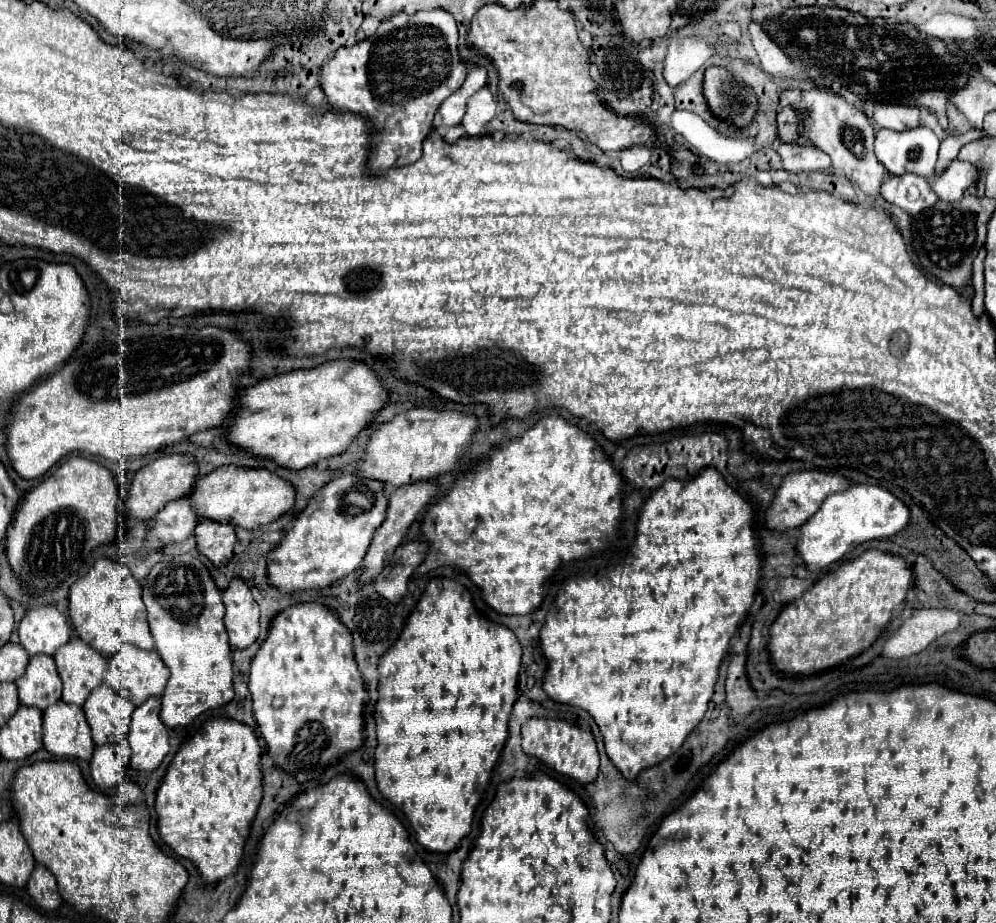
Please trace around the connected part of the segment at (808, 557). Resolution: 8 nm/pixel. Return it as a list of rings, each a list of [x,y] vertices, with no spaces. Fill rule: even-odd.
[[[867,483],[853,485],[845,493],[833,493],[825,499],[821,509],[803,525],[803,535],[797,543],[797,551],[801,553],[805,565],[811,571],[817,571],[851,553],[859,543],[897,535],[909,525],[909,521],[909,507],[885,487]]]

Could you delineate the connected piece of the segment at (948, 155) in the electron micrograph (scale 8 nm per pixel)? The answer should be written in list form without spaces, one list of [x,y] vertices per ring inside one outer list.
[[[971,131],[963,137],[947,137],[943,143],[941,143],[941,151],[939,151],[939,163],[937,163],[937,169],[943,169],[947,165],[947,161],[953,161],[959,153],[959,149],[971,141],[971,139],[977,139],[979,133],[977,131]]]

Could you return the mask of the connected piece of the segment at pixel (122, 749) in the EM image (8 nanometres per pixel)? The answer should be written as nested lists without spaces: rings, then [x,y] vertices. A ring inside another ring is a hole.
[[[123,739],[121,743],[97,745],[93,757],[89,761],[91,777],[99,787],[115,787],[129,765],[129,743]]]

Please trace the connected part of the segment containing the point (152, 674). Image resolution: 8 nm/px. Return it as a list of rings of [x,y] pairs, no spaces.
[[[123,645],[111,659],[109,659],[109,671],[107,671],[107,683],[119,693],[121,697],[133,701],[133,705],[141,705],[151,695],[161,695],[163,687],[169,679],[169,669],[161,661],[157,651],[145,651],[137,649],[133,645]]]

